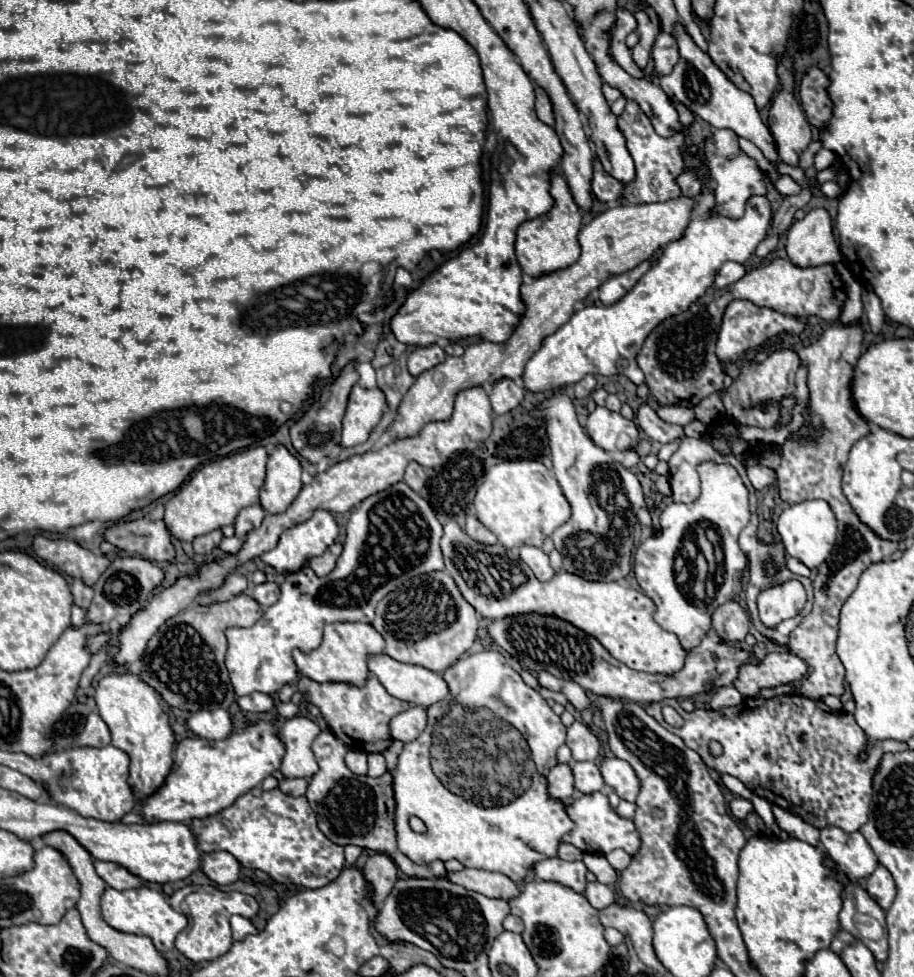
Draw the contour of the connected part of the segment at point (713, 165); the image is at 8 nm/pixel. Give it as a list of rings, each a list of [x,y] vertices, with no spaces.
[[[730,128],[714,130],[714,134],[710,138],[706,138],[702,154],[704,154],[702,168],[684,170],[676,178],[676,184],[680,186],[682,196],[698,200],[700,194],[702,194],[702,188],[704,188],[704,182],[712,180],[712,182],[716,182],[712,212],[720,214],[720,216],[726,216],[726,218],[732,218],[732,220],[738,220],[738,218],[744,216],[746,202],[752,196],[766,196],[766,190],[768,190],[766,176],[760,170],[758,162],[742,152],[742,148],[738,146],[738,136],[734,134],[734,130],[730,130]]]

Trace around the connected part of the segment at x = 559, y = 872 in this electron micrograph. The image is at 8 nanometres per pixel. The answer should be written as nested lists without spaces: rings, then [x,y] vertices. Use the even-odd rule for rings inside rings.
[[[544,858],[534,864],[534,876],[538,876],[540,880],[560,882],[564,886],[570,886],[576,892],[584,892],[586,872],[588,868],[584,866],[582,860],[566,862],[560,858]]]

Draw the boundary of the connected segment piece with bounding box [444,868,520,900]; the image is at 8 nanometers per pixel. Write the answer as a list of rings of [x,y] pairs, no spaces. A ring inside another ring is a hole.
[[[464,868],[460,872],[446,872],[446,880],[464,886],[466,890],[480,892],[488,898],[504,898],[512,900],[520,894],[518,886],[504,874],[490,872],[490,870],[474,870],[474,868]]]

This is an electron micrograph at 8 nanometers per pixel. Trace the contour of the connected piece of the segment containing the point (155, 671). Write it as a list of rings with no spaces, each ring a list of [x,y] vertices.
[[[246,592],[224,602],[206,606],[194,604],[182,610],[174,618],[166,620],[150,638],[142,658],[142,682],[152,686],[168,706],[186,712],[230,708],[236,702],[236,694],[230,686],[230,678],[224,666],[224,630],[230,626],[254,626],[262,614],[262,606]]]

